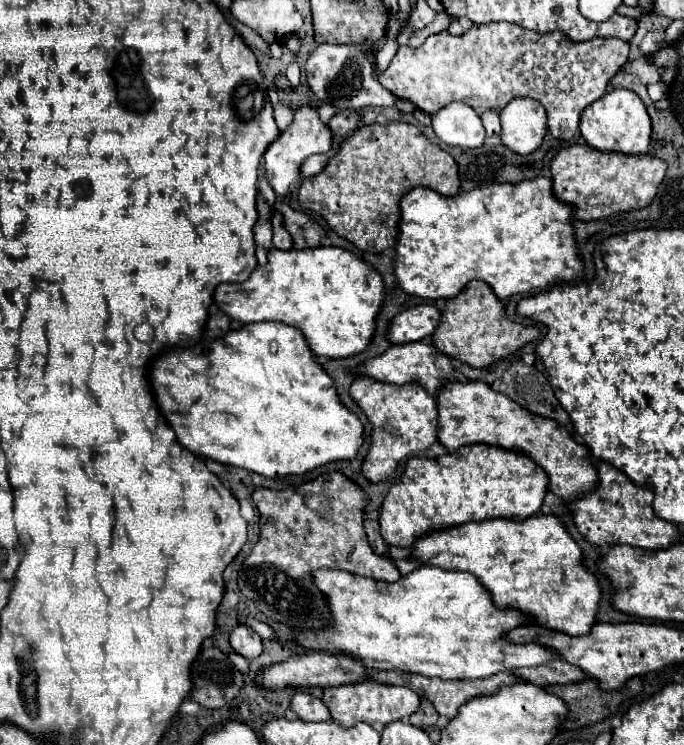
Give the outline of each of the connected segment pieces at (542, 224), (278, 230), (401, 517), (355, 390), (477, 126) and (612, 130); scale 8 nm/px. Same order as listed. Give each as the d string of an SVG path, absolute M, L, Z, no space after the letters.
M538 176L520 184L492 184L456 196L442 196L430 188L414 188L400 200L400 228L396 238L394 274L402 292L426 300L450 298L470 280L484 280L504 300L514 294L542 290L556 280L582 276L582 260L570 224L572 206L556 200L552 180Z
M278 214L272 218L272 226L274 226L274 242L272 242L274 248L292 248L292 238L282 226L282 218Z
M472 444L462 446L452 454L444 454L438 458L414 456L406 462L404 474L400 480L388 490L382 510L380 510L380 534L386 544L410 548L414 538L430 532L432 528L458 526L462 522L478 522L488 518L508 518L508 520L526 520L540 512L544 496L548 492L548 476L532 458L512 452L500 446L488 444Z
M360 376L352 382L350 396L372 424L368 456L362 462L362 476L366 480L374 484L386 480L402 460L406 460L410 454L430 448L436 442L436 426L438 426L436 400L428 396L424 388L416 384L404 386L382 384L374 382L372 378Z
M452 102L432 116L436 136L450 146L478 148L484 142L484 126L480 116L464 102Z
M624 88L604 94L604 98L592 102L588 110L580 116L580 132L586 144L604 152L622 152L622 154L648 154L652 124L642 100Z

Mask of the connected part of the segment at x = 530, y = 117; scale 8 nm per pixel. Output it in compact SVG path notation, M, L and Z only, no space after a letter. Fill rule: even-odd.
M526 98L512 100L500 114L502 144L516 154L530 154L546 136L546 114L538 102Z

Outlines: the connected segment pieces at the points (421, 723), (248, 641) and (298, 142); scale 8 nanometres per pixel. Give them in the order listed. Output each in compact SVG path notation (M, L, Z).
M422 700L422 702L420 702L420 708L410 716L408 722L414 724L414 726L418 726L418 728L428 728L428 726L434 726L436 720L438 720L438 714L434 712L432 702Z
M240 624L240 626L236 626L234 632L230 634L230 646L232 646L234 652L242 654L244 658L254 660L254 658L260 656L262 638L260 638L256 632L252 632L250 628L246 628L246 626Z
M308 104L296 108L292 124L280 134L280 138L276 138L268 146L268 150L264 154L264 172L266 172L274 192L286 194L290 190L290 184L294 184L294 180L298 180L298 166L312 154L326 154L328 150L332 150L332 144L334 144L332 132L320 120L318 110L308 106Z

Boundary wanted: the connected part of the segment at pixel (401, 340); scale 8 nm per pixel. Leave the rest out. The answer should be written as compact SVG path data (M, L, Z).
M420 304L396 314L388 326L388 340L392 344L408 344L424 340L434 332L440 312L434 306Z

